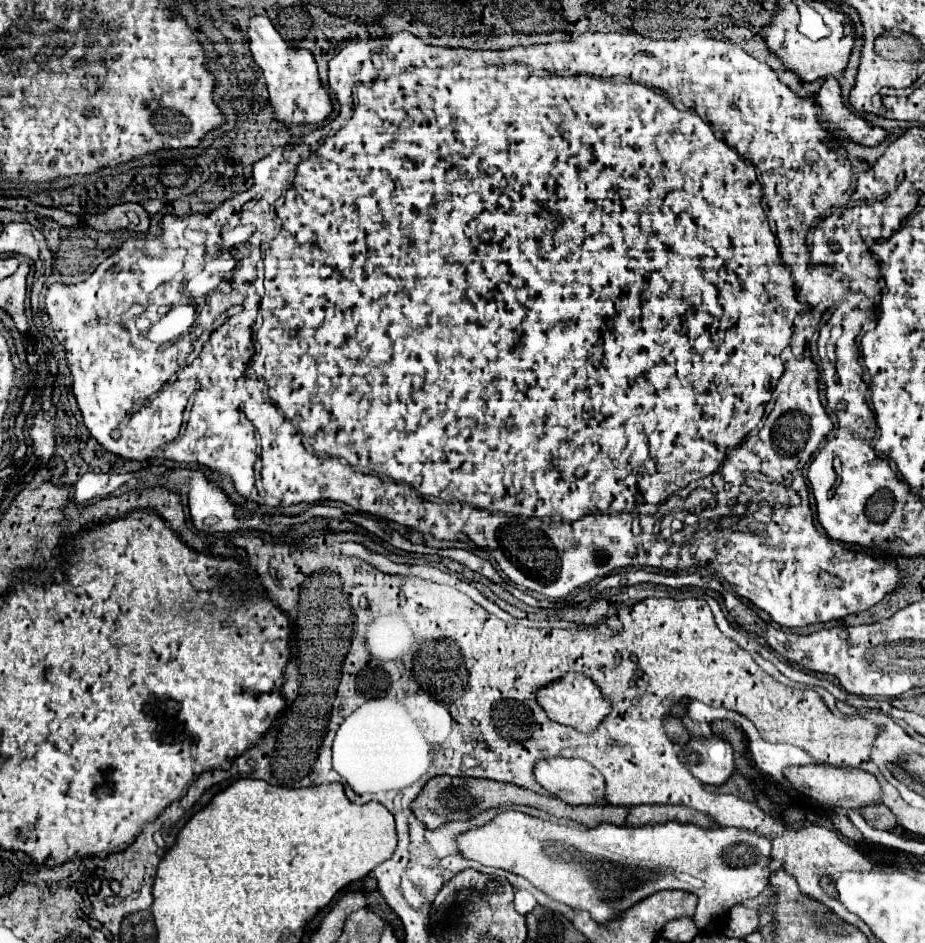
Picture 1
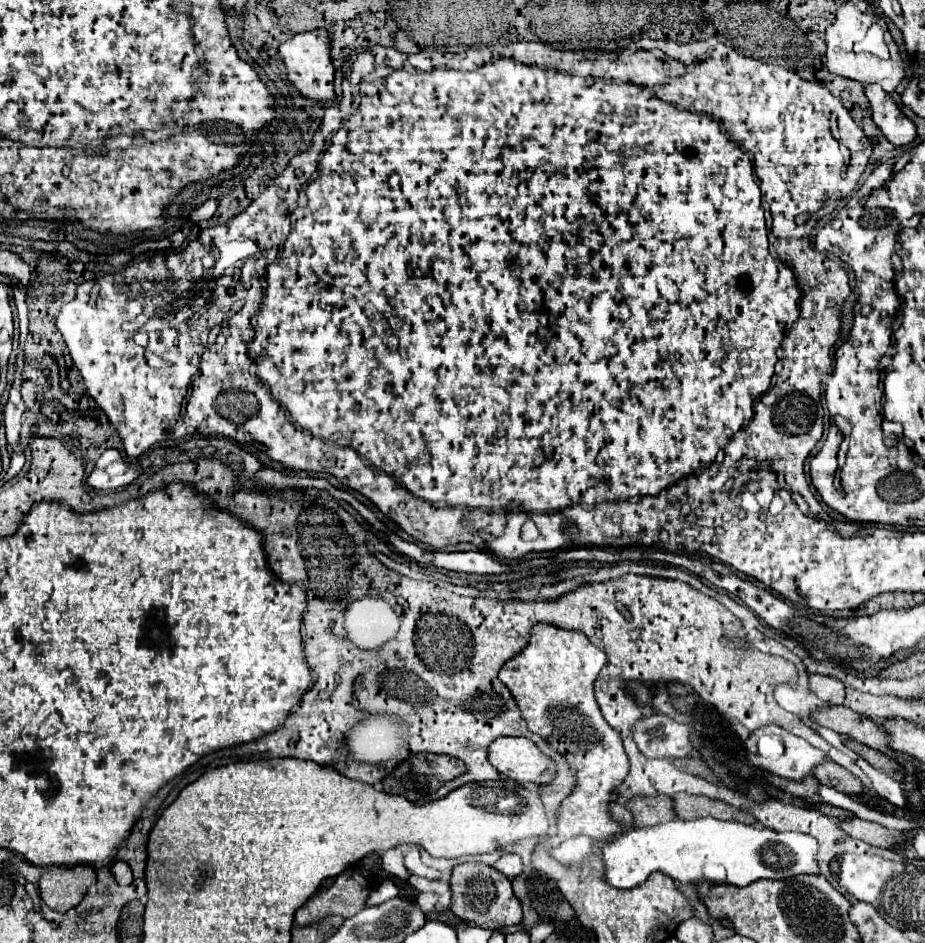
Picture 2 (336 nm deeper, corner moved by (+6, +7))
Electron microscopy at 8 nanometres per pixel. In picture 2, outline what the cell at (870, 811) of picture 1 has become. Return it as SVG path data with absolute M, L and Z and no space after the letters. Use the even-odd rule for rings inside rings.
M831 759L821 761L819 767L813 769L813 775L817 777L819 783L829 785L829 787L835 787L841 793L853 795L853 793L861 793L863 791L861 781L853 773L849 773L847 769L843 769L841 765L833 763Z

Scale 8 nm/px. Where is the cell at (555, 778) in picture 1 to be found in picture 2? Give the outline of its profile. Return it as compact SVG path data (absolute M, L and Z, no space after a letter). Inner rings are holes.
M497 737L487 749L489 763L513 781L549 783L555 775L555 765L547 759L533 741L525 737Z

